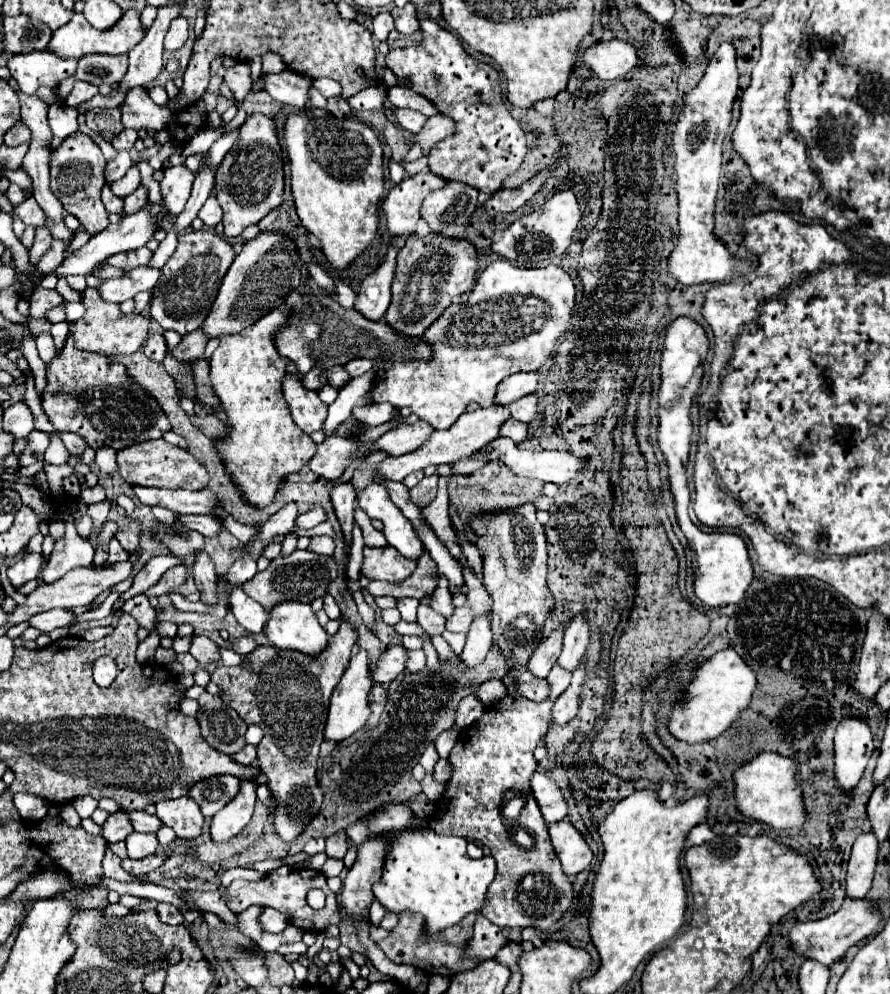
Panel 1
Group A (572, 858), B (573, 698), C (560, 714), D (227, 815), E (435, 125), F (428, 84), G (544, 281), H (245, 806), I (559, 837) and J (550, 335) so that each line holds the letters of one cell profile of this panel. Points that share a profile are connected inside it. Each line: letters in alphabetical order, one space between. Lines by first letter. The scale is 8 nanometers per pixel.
A I
B C
D H
E
F
G J

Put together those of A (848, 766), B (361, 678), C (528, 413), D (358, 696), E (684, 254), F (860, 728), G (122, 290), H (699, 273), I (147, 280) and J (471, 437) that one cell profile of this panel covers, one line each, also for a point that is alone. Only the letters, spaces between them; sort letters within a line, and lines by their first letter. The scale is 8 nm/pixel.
A F
B D
C
E H
G I
J

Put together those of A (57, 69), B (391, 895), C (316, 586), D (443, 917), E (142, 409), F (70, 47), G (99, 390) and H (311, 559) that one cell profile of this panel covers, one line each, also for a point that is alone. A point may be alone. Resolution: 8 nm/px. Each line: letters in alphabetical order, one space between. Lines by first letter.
A
B D
C H
E G
F

